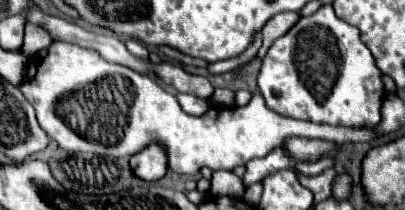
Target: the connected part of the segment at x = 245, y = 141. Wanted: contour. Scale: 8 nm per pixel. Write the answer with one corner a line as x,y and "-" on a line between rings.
54,41
46,55
42,53
30,57
26,81
20,85
20,91
26,95
28,103
34,107
40,127
54,139
62,149
80,153
88,151
94,155
110,155
110,157
132,157
138,151
146,149
150,143
162,143
168,155
168,169
180,175
194,175
200,173
202,167
212,171
226,169
232,171
238,165
246,165
256,155
268,155
274,147
282,145
282,139
290,135
308,137
308,139
326,139
332,143
364,143
382,137
372,129
350,129
350,127
330,127
330,125
316,125
298,119
290,119
270,111
266,107
262,95
254,95
246,107
210,107
204,115
188,115
180,109
172,91
164,91
152,77
132,71
124,65
108,63
92,49
80,49
72,43

